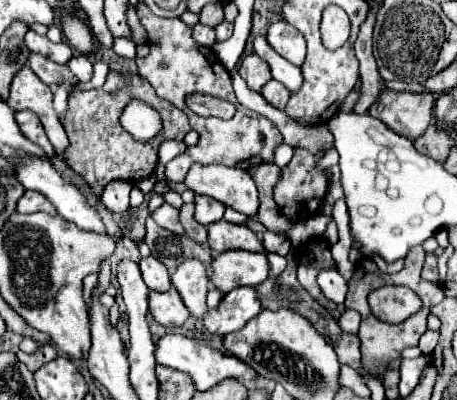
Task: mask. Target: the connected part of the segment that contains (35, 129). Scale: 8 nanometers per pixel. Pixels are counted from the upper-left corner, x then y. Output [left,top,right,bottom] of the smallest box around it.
[16,112,52,156]

